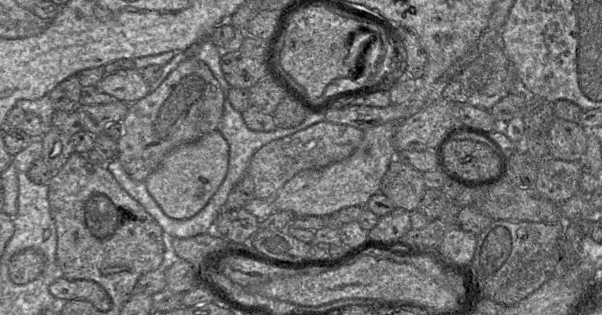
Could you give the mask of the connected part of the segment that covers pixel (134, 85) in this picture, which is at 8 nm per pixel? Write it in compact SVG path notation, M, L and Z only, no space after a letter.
M137 69L106 74L95 88L127 104L134 103L150 93L149 83Z

